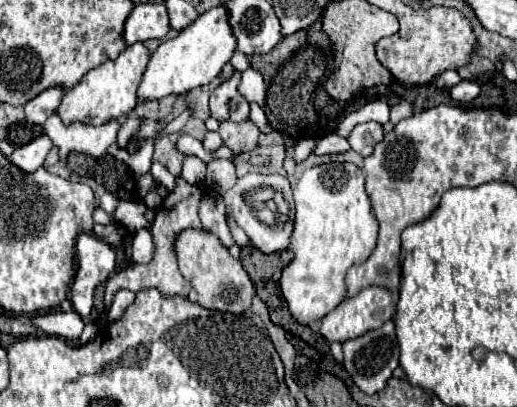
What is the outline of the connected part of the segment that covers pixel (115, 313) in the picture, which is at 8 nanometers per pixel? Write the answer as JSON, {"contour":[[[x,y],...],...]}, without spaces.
{"contour":[[[121,289],[113,295],[113,303],[111,303],[111,309],[109,309],[109,321],[117,321],[125,309],[133,303],[135,299],[135,293],[133,291],[127,291],[127,289]]]}

